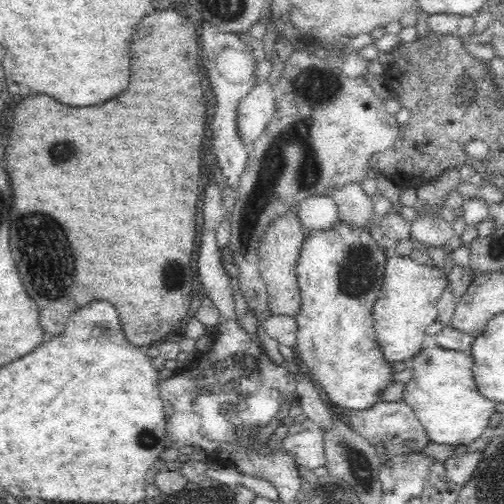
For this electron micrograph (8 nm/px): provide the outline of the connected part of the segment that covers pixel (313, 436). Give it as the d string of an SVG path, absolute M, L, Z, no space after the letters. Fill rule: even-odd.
M318 428L304 429L297 434L287 435L281 440L281 446L296 453L297 466L305 466L309 470L325 466L321 431Z

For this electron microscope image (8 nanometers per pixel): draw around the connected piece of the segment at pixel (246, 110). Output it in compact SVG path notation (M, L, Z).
M268 79L256 82L238 106L238 129L249 146L274 114L276 99L272 86Z

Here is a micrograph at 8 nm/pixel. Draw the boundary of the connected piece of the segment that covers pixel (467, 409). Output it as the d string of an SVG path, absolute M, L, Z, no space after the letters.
M439 346L422 349L413 360L413 378L407 384L403 400L413 409L425 430L427 442L442 446L468 446L478 440L490 424L492 414L496 412L496 401L490 401L479 391L473 373L473 358L469 353L444 350Z

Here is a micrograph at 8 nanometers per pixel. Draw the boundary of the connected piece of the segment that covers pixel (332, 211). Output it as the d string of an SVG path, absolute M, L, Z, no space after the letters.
M332 195L312 196L298 204L298 214L304 223L305 229L312 232L328 232L340 220L340 207Z

